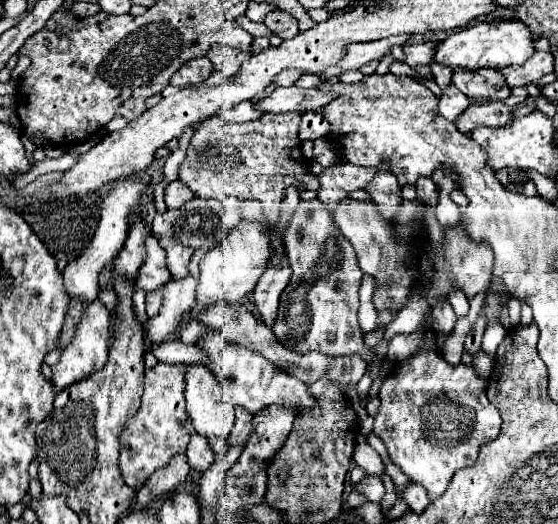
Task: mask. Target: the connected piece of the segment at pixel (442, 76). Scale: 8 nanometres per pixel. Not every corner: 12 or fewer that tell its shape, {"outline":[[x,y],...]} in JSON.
{"outline":[[440,65],[432,67],[434,81],[440,89],[450,85],[452,71],[442,69]]}

